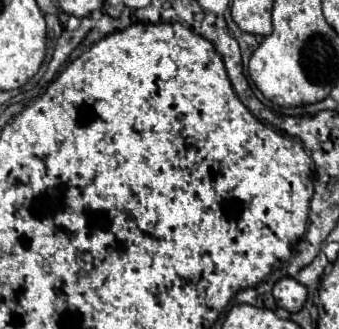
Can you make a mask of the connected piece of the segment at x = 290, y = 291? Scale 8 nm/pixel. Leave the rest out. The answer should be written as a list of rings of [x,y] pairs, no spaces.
[[[283,277],[281,281],[275,283],[273,297],[275,297],[279,307],[287,309],[289,313],[295,313],[295,311],[299,311],[305,305],[307,289],[299,281],[295,281],[291,277]]]

